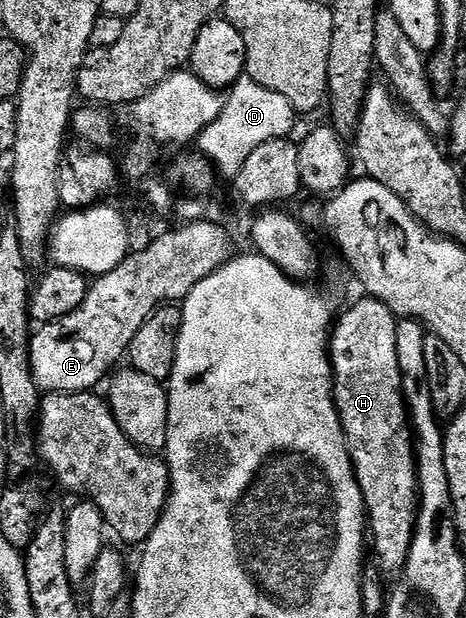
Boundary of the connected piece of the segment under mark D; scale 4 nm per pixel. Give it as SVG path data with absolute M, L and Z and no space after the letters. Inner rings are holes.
M242 77L228 88L223 113L202 129L195 143L200 154L213 164L218 176L226 175L229 181L236 179L239 169L243 169L243 161L263 145L263 141L290 138L294 133L293 122L298 112L291 101L283 97L283 93L275 93L275 89L267 89L259 85L259 81Z

